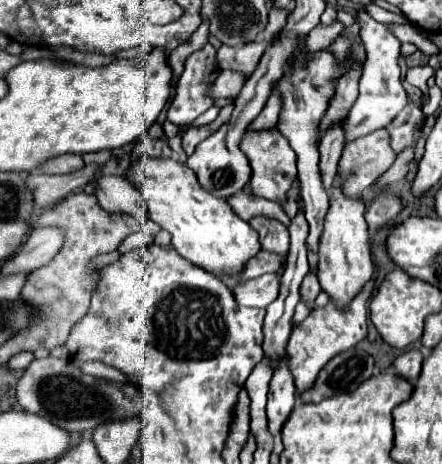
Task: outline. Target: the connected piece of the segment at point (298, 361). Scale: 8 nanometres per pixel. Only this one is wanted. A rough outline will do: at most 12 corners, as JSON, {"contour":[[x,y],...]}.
{"contour":[[374,277],[348,309],[314,307],[288,339],[298,393],[366,335]]}

